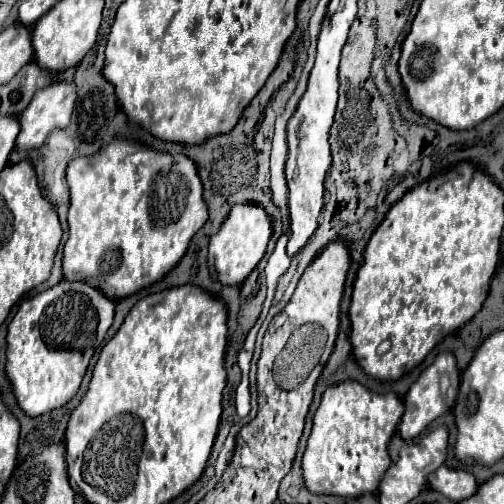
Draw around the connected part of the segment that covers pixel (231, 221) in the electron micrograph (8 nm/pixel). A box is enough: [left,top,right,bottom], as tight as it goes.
[209,203,271,285]

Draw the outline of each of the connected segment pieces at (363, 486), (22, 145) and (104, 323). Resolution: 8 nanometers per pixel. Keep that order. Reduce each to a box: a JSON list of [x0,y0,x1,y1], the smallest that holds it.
[[303,381,403,497],[17,83,77,149],[7,279,115,417]]

